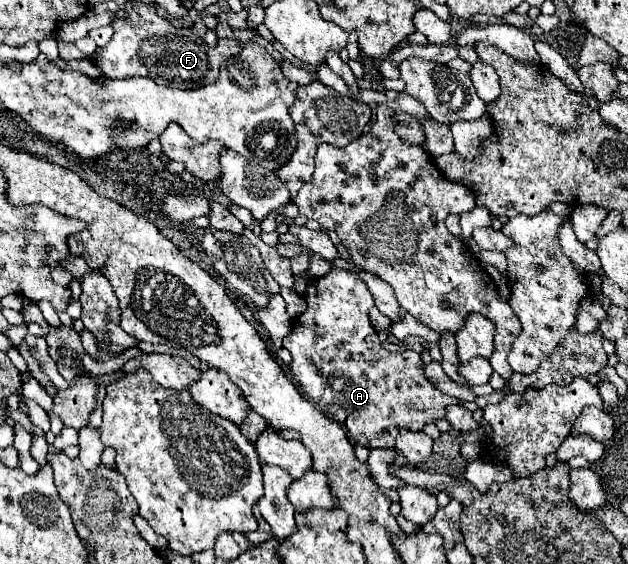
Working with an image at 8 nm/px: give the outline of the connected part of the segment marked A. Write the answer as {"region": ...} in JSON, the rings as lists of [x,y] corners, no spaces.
{"region":[[[334,267],[328,275],[310,281],[304,297],[308,307],[300,317],[296,317],[292,333],[284,337],[284,347],[292,355],[290,371],[300,389],[304,389],[304,397],[308,397],[328,419],[340,423],[352,441],[368,449],[394,447],[400,427],[422,429],[426,423],[436,424],[445,418],[448,405],[461,402],[460,399],[442,395],[428,383],[422,371],[422,359],[416,351],[406,349],[406,353],[392,353],[384,349],[368,317],[368,311],[374,307],[372,295],[354,273]]]}

